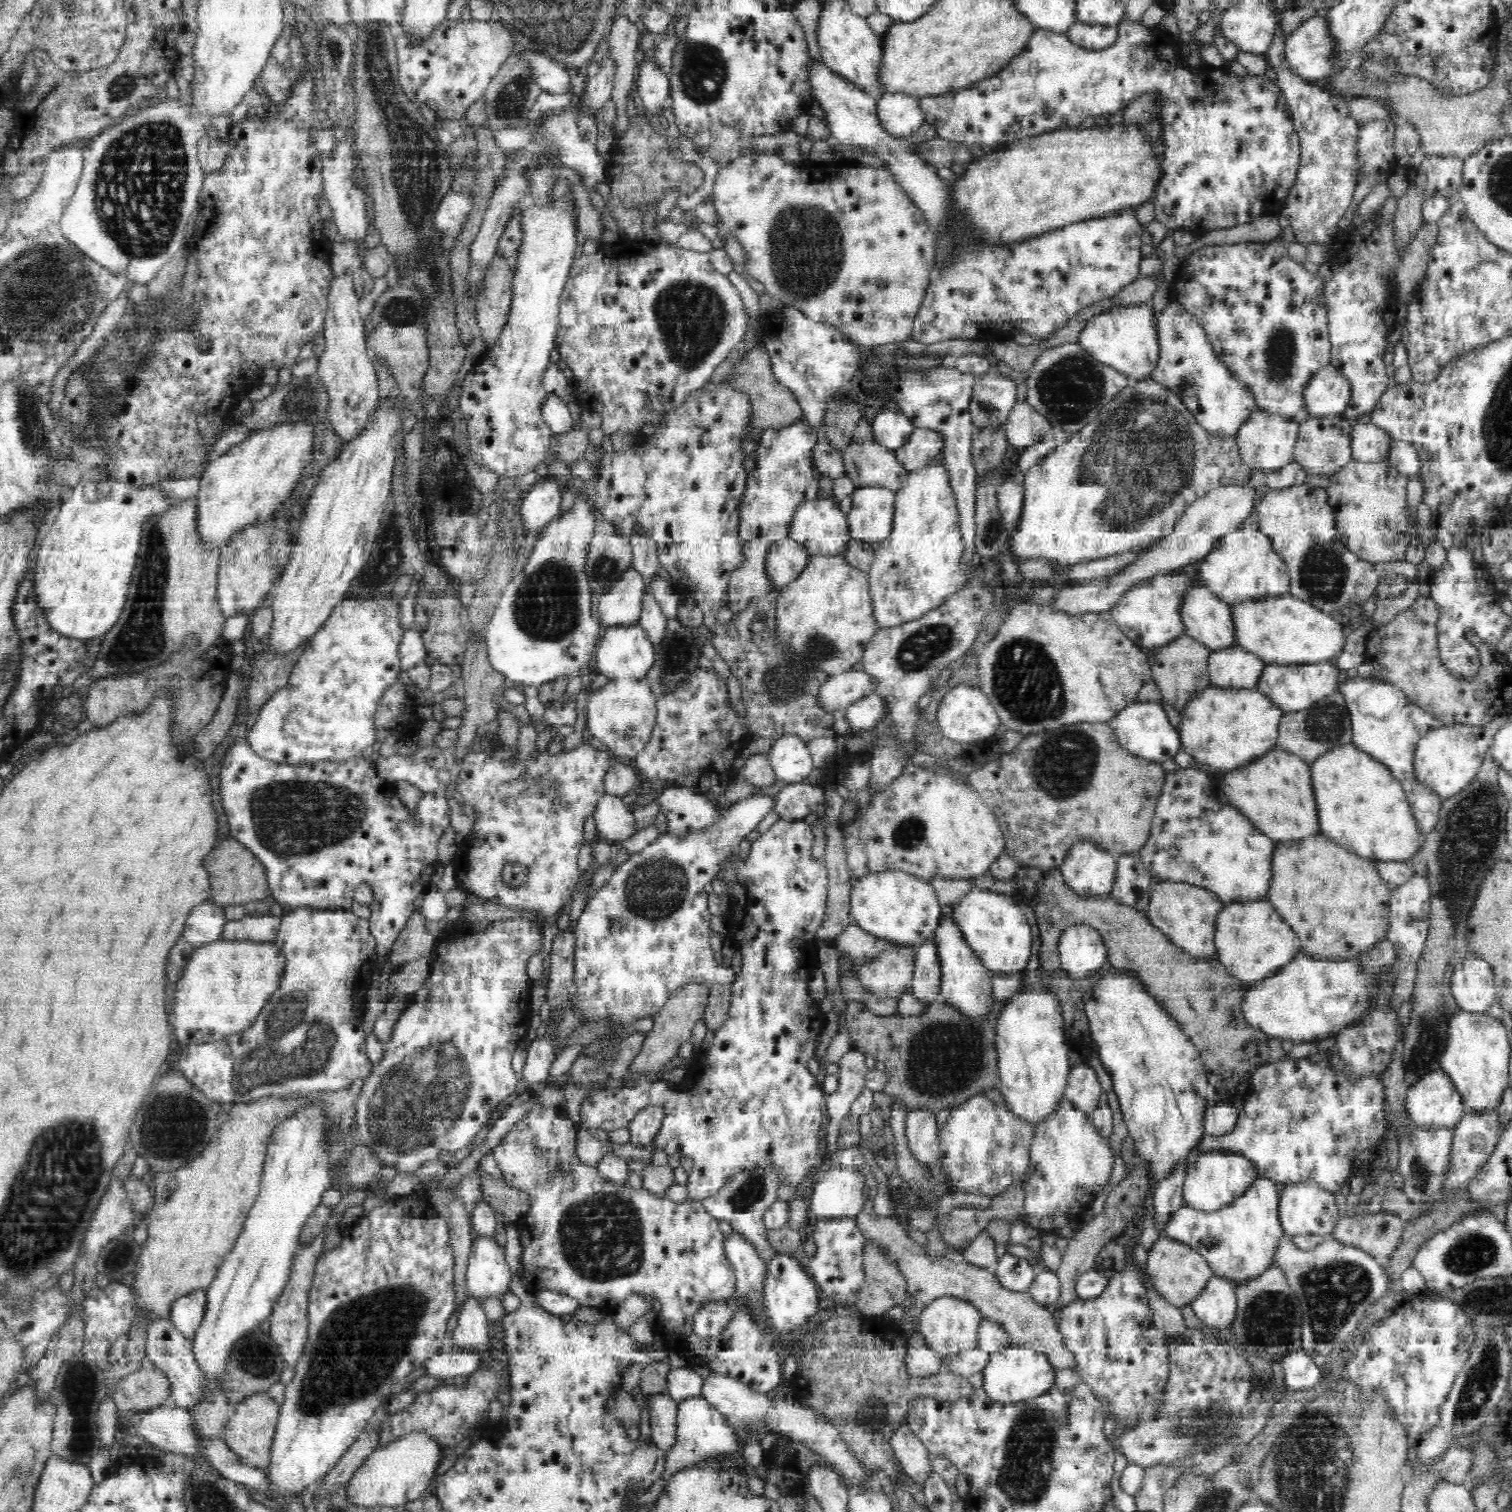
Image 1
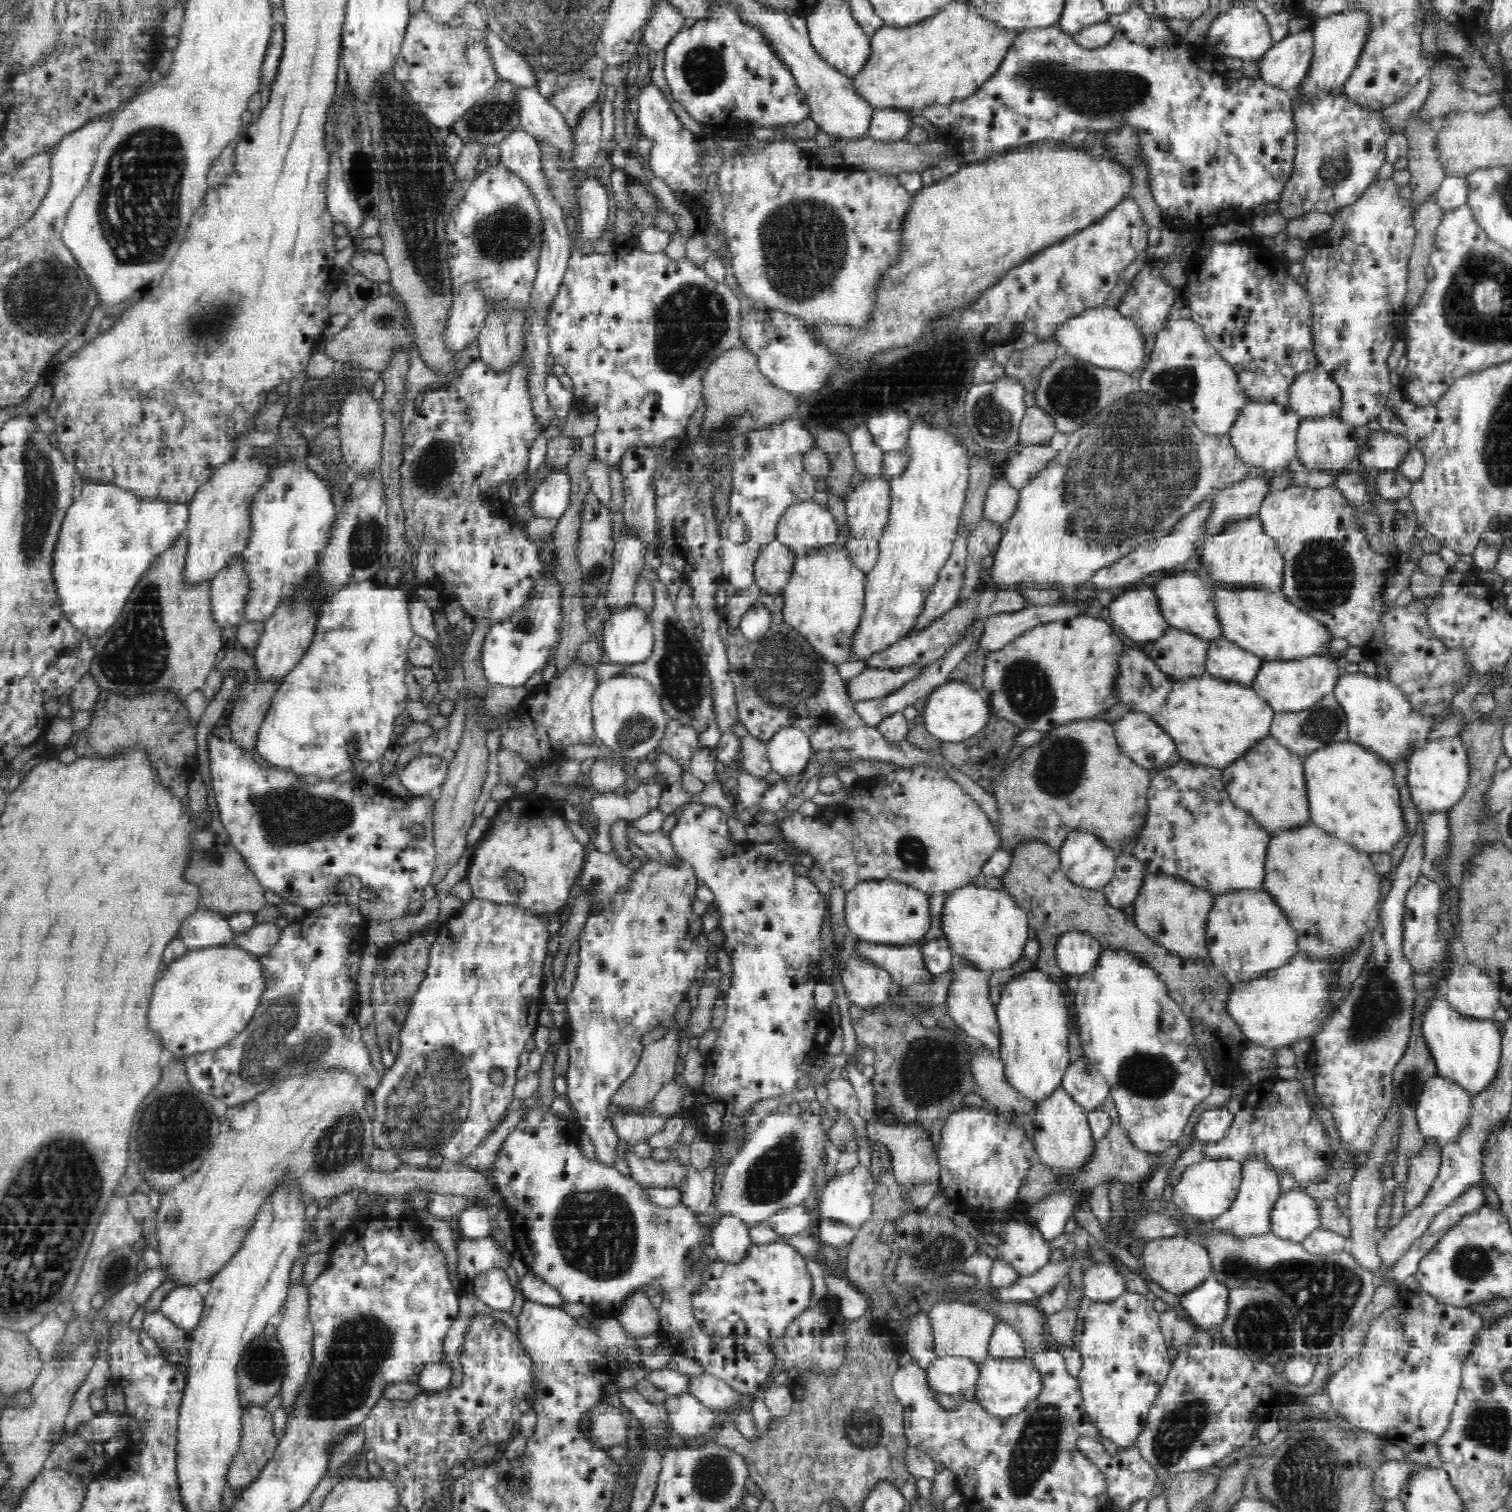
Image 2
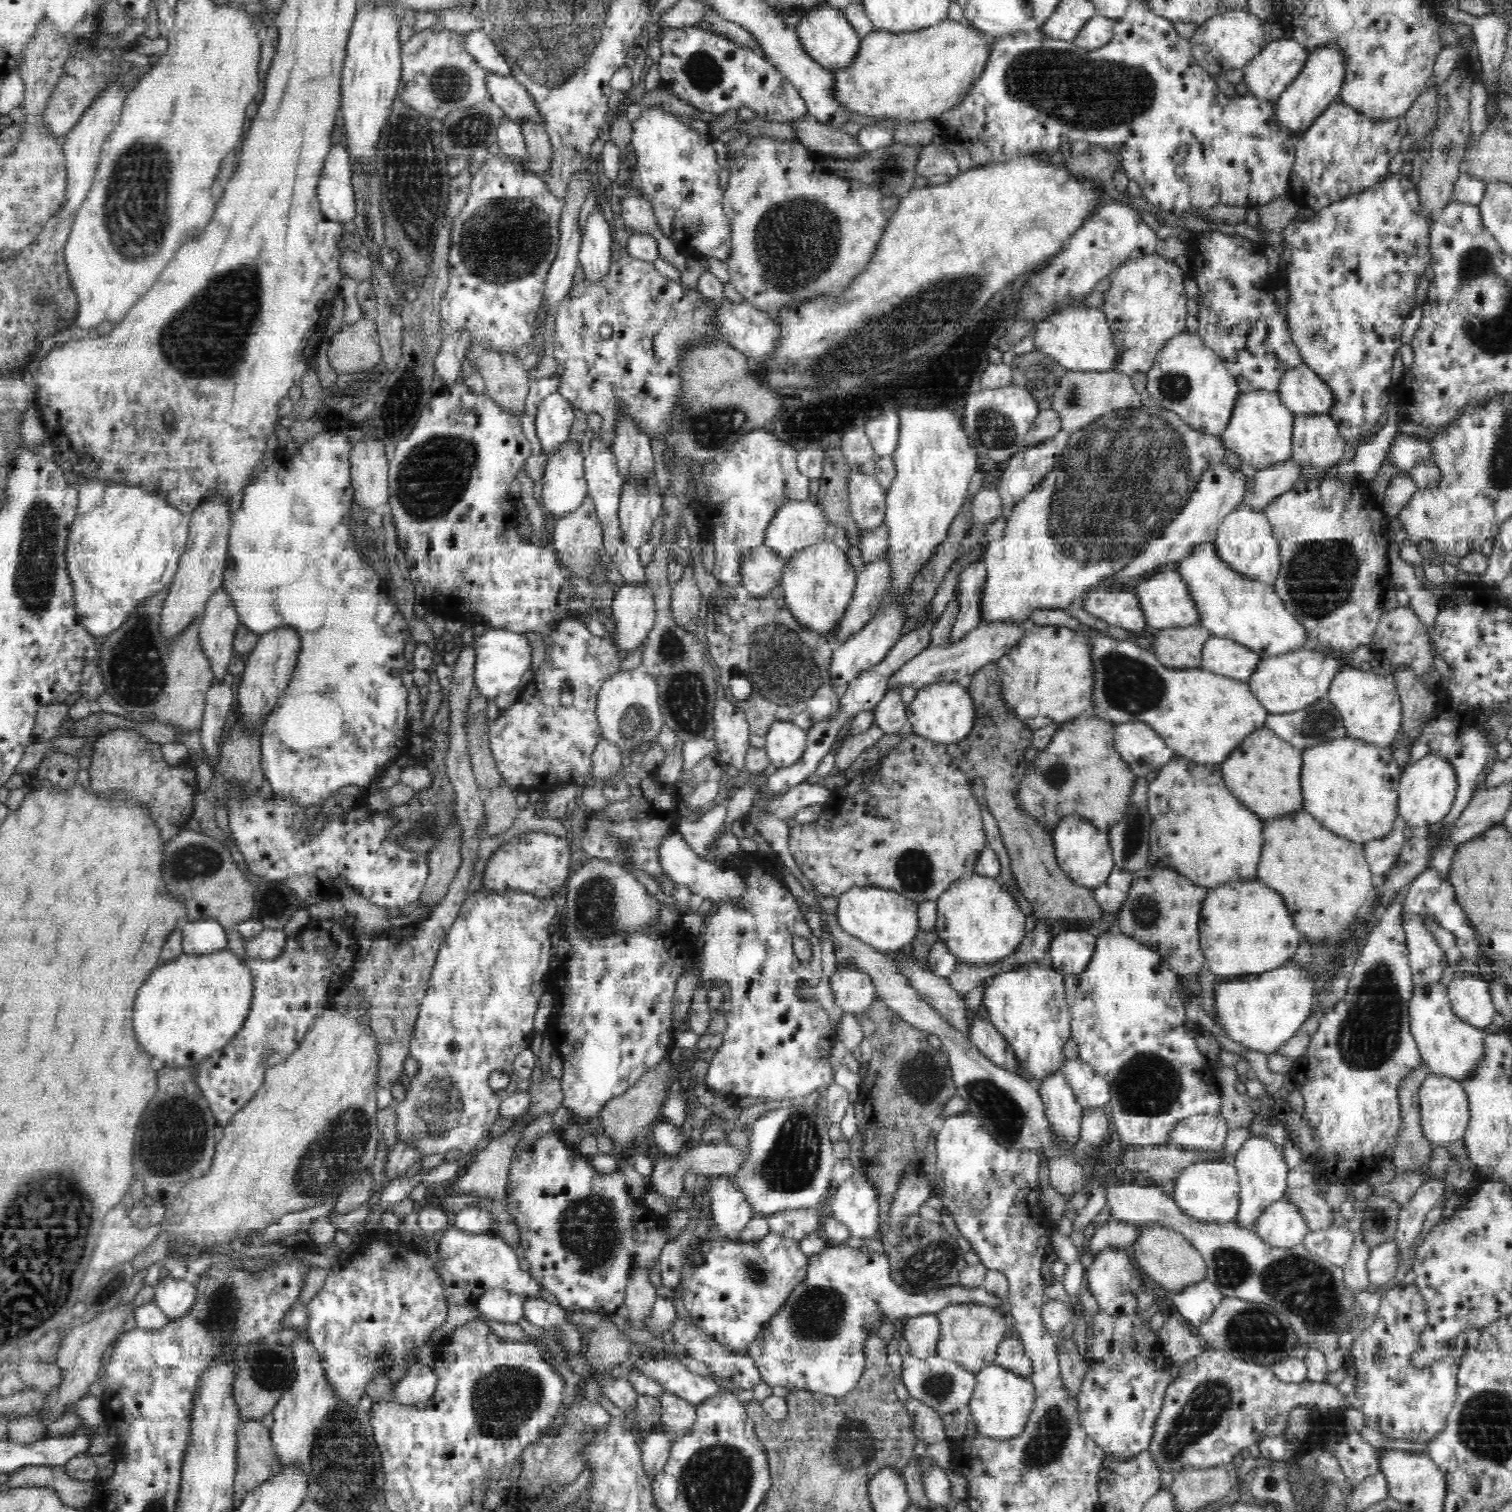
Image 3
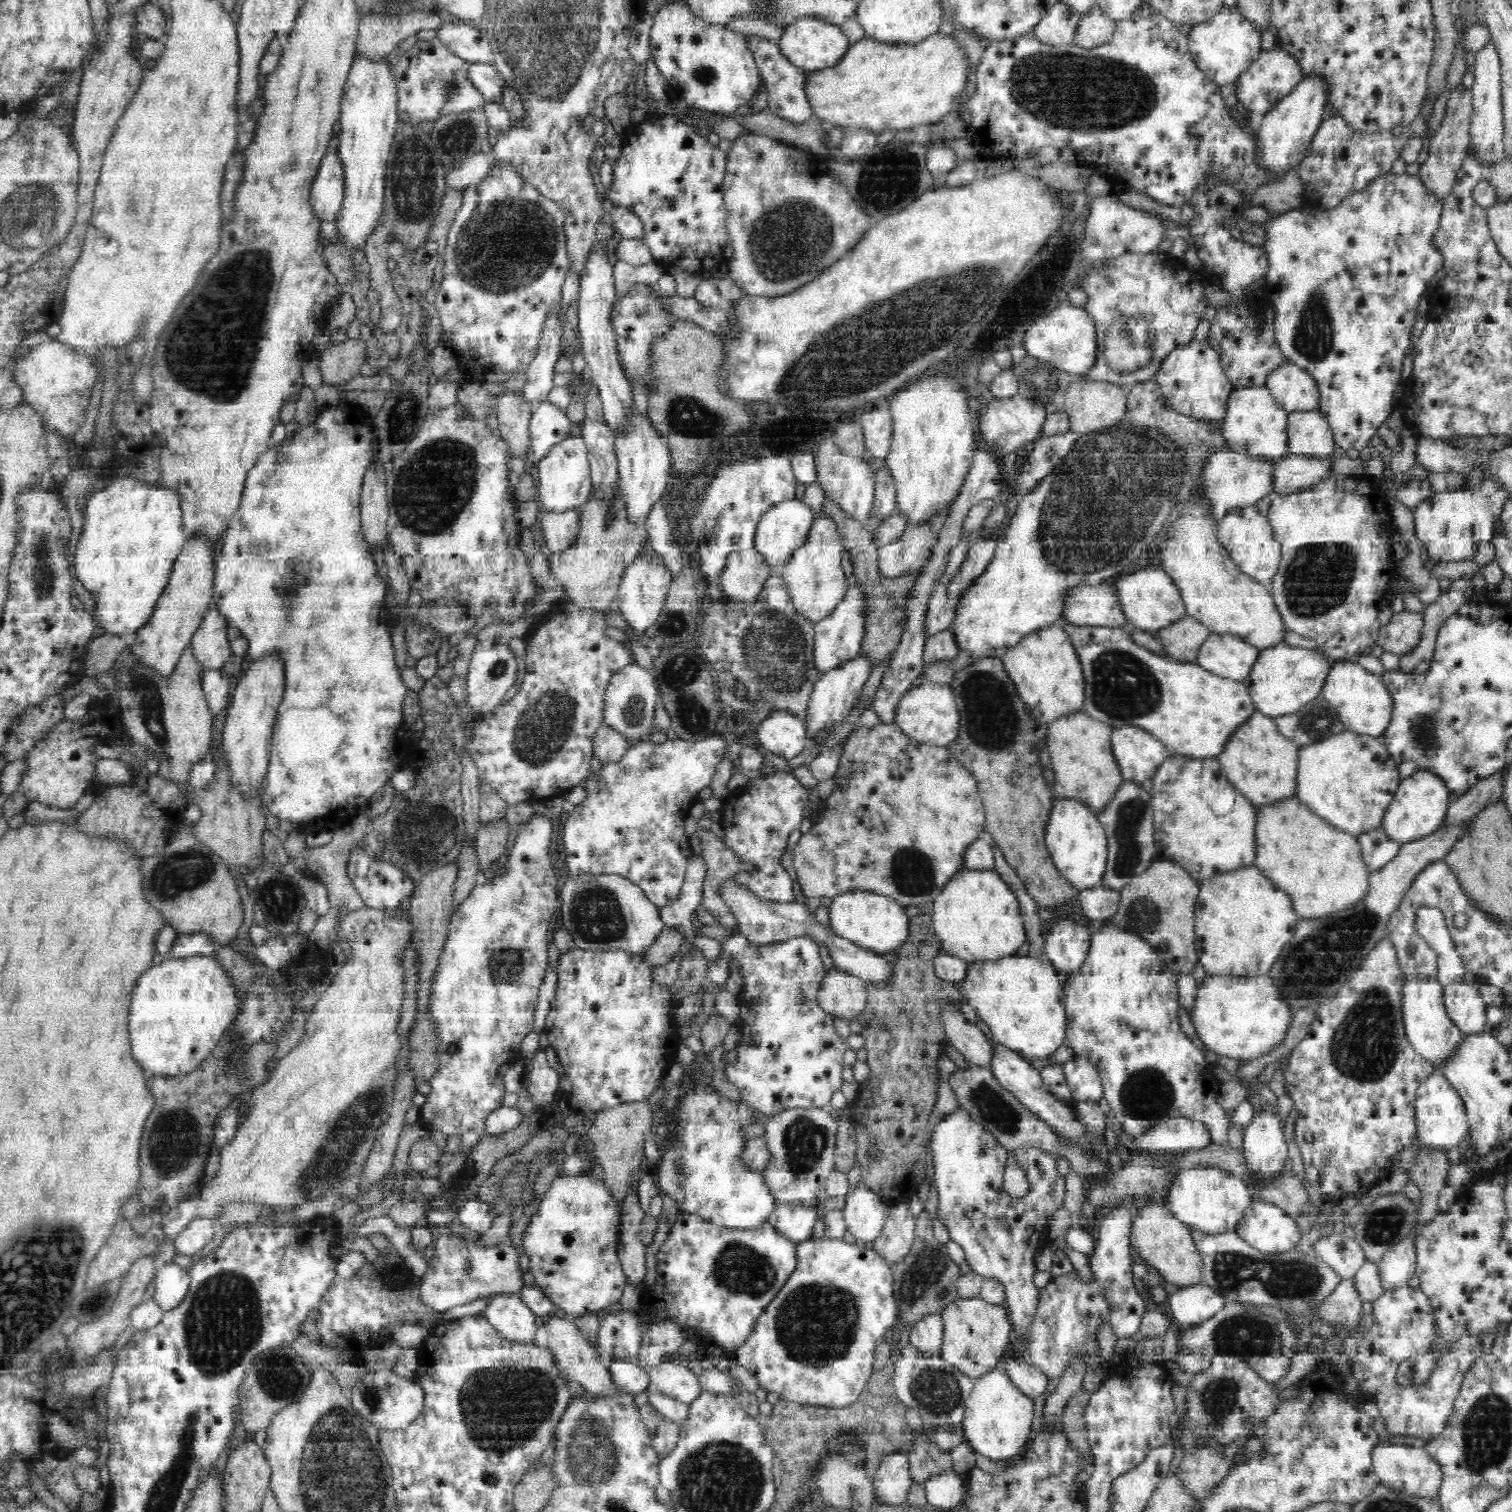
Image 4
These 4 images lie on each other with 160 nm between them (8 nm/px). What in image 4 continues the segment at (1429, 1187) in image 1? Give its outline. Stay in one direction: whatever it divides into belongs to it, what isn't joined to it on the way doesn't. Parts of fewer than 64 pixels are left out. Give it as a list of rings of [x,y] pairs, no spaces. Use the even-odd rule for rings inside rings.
[[[1416,1224],[1416,1228],[1378,1262],[1378,1274],[1385,1291],[1408,1285],[1408,1280],[1415,1275],[1417,1260],[1413,1242],[1418,1226],[1421,1225]]]

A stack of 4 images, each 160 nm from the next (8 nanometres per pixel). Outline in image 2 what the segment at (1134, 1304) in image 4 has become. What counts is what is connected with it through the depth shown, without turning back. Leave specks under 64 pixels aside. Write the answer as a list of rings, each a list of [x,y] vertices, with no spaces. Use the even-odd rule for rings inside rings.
[[[1104,1258],[1087,1263],[1083,1271],[1083,1292],[1093,1301],[1114,1301],[1127,1291],[1124,1275]]]

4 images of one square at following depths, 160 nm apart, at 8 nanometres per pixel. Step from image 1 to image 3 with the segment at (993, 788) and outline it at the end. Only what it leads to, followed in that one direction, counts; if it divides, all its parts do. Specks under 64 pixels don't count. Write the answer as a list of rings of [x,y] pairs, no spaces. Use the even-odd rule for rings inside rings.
[[[1096,716],[1078,718],[1086,720],[1071,719],[1053,734],[1052,742],[1042,750],[1046,756],[1038,756],[1036,766],[1027,770],[1030,774],[1019,781],[1015,798],[1022,811],[1050,830],[1065,816],[1074,815],[1108,832],[1126,814],[1136,776],[1113,745],[1114,724]]]

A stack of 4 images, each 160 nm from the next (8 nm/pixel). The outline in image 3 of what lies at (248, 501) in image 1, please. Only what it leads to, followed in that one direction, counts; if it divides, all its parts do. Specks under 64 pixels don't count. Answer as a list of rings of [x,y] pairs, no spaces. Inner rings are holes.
[[[220,496],[203,502],[192,512],[186,548],[173,581],[169,584],[169,591],[162,607],[160,629],[165,640],[174,640],[195,617],[201,616],[208,598],[214,594],[216,588],[221,587],[223,577],[230,566],[231,524],[228,514],[230,506]]]

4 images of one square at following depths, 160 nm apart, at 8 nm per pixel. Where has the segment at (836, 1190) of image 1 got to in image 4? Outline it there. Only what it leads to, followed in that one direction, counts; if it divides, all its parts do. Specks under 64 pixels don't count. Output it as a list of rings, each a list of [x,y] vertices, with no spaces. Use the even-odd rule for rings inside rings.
[[[862,1182],[846,1195],[842,1213],[847,1224],[847,1232],[854,1236],[856,1242],[873,1242],[882,1234],[888,1203]]]

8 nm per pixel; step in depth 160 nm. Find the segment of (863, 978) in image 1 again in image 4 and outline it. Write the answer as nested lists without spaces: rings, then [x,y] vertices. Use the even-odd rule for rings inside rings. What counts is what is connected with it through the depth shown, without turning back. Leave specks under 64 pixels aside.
[[[833,969],[822,980],[821,990],[817,992],[817,1003],[833,1017],[853,1020],[866,1006],[867,995],[866,984],[860,978]]]

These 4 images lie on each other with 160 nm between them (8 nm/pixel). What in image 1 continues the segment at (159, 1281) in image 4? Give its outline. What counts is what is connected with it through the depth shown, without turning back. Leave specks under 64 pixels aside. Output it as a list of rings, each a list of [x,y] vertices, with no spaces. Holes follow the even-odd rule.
[[[198,1289],[174,1300],[173,1306],[170,1307],[169,1319],[186,1338],[190,1339],[200,1326],[206,1307],[206,1291]]]

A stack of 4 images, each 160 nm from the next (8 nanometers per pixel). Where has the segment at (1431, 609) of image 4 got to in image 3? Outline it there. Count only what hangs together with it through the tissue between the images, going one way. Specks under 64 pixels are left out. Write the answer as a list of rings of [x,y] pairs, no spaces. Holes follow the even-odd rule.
[[[1410,668],[1393,670],[1395,684],[1402,702],[1402,718],[1400,731],[1404,735],[1404,742],[1392,749],[1394,760],[1400,764],[1400,770],[1408,766],[1410,749],[1420,736],[1425,724],[1431,719],[1431,714],[1436,708],[1437,698],[1433,690],[1426,689],[1420,678]]]

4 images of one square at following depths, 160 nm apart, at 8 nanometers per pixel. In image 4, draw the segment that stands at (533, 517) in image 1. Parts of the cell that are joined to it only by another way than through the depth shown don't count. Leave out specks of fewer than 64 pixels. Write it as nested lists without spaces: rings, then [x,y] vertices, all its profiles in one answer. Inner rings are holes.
[[[570,436],[555,446],[536,464],[535,472],[538,474],[537,499],[546,511],[564,512],[579,509],[588,502],[593,485],[587,449],[580,436]]]

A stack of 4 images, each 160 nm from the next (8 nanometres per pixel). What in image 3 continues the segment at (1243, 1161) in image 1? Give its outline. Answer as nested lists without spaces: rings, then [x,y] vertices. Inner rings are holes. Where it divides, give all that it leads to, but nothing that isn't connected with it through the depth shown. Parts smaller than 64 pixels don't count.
[[[1198,1161],[1181,1171],[1169,1187],[1176,1204],[1188,1216],[1204,1222],[1235,1222],[1240,1204],[1239,1177],[1235,1163],[1226,1161]]]

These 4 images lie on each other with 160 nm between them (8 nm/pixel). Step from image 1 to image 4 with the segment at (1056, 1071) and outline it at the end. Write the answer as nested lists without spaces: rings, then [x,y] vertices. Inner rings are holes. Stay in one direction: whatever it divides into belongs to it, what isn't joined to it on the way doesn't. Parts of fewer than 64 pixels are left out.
[[[1012,955],[998,960],[979,960],[969,964],[963,979],[964,994],[968,1006],[977,1012],[978,1018],[986,1022],[994,1045],[1004,1045],[1028,1060],[1051,1056],[1066,1042],[1067,1014],[1065,1013],[1065,992],[1063,978],[1047,958],[1036,956]]]

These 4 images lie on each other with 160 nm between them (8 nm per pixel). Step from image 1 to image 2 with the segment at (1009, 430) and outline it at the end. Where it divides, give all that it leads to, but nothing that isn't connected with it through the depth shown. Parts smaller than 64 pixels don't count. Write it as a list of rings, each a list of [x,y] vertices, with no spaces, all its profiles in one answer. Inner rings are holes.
[[[1036,405],[1028,407],[1020,425],[1021,446],[1048,443],[1056,432],[1052,415]]]

